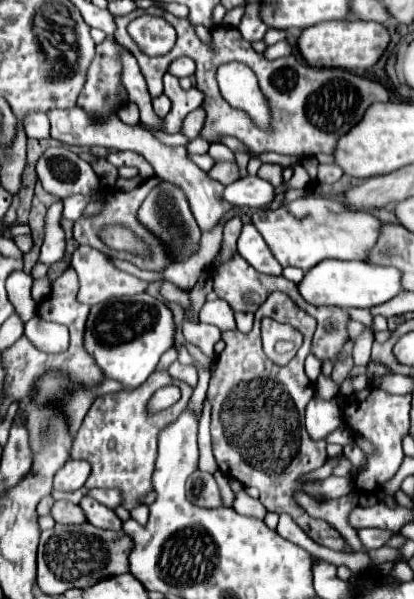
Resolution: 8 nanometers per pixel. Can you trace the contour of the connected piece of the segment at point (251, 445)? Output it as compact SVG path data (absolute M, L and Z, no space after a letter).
M273 292L269 298L267 298L267 302L257 310L257 318L263 318L263 316L269 316L269 318L273 318L273 320L279 320L279 322L285 322L285 324L291 324L295 330L299 330L301 334L303 334L303 344L301 348L299 348L299 352L297 352L297 356L287 364L287 366L275 366L273 362L269 362L267 360L267 356L265 356L265 352L261 350L261 348L251 348L251 334L253 334L253 330L249 332L249 334L243 334L243 332L239 332L237 328L235 330L227 330L227 332L223 332L223 338L225 338L225 350L219 354L219 358L217 358L217 368L215 368L215 372L213 372L213 376L211 376L211 382L209 382L209 390L207 390L207 398L209 398L209 402L211 402L211 406L213 406L213 412L211 412L211 442L213 442L213 456L215 456L215 460L217 460L217 466L219 466L219 470L223 472L223 474L231 474L235 480L239 480L243 486L255 486L257 490L259 490L259 500L261 500L261 504L269 510L269 512L277 512L277 514L289 514L301 528L303 528L303 532L309 536L309 538L313 538L317 544L321 544L321 546L327 546L327 548L333 548L333 550L345 550L345 540L339 536L339 532L335 530L335 528L331 528L327 522L323 522L323 520L315 520L315 518L311 518L305 510L301 510L295 502L293 502L293 492L295 490L301 490L301 486L295 486L295 482L297 482L297 478L301 476L301 474L305 474L305 472L309 472L309 470L315 470L315 468L319 468L319 466L323 466L325 464L325 460L327 460L327 452L325 452L325 442L323 440L319 440L319 442L315 442L315 440L311 440L311 436L307 434L307 430L305 430L305 406L307 406L307 402L313 398L313 394L315 394L315 386L311 384L311 380L307 378L307 374L305 374L305 370L303 370L303 362L305 362L305 358L307 358L307 354L311 352L311 338L313 338L313 332L315 332L315 318L313 316L309 316L305 310L301 310L295 302L291 302L291 298L285 294L285 292Z

